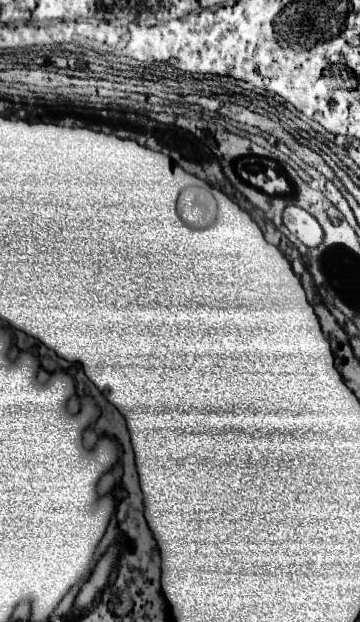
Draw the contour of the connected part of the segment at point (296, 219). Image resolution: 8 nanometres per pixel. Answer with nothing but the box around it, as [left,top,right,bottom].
[282,205,322,247]

